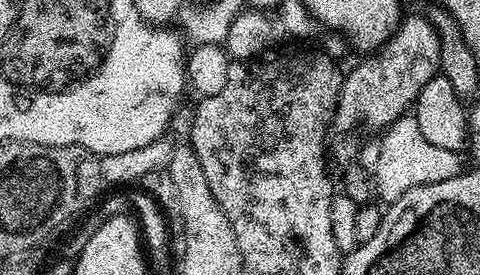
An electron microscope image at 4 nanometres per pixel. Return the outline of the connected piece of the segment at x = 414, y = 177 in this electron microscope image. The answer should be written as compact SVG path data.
M412 114L399 116L389 128L384 129L378 143L381 149L374 179L384 202L402 198L402 194L406 194L406 190L414 190L414 186L446 182L446 178L454 178L462 170L461 157L446 150L446 146L432 145L422 134Z

